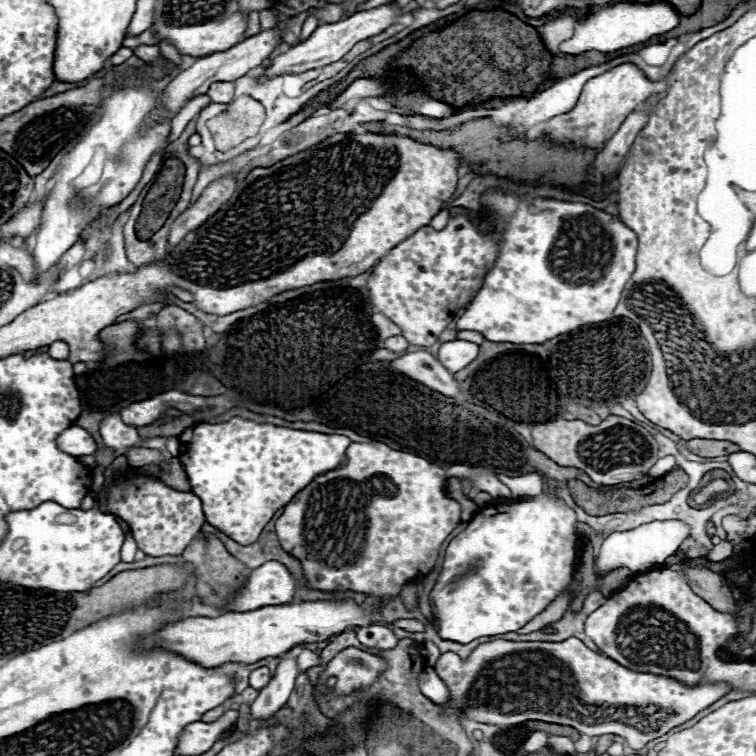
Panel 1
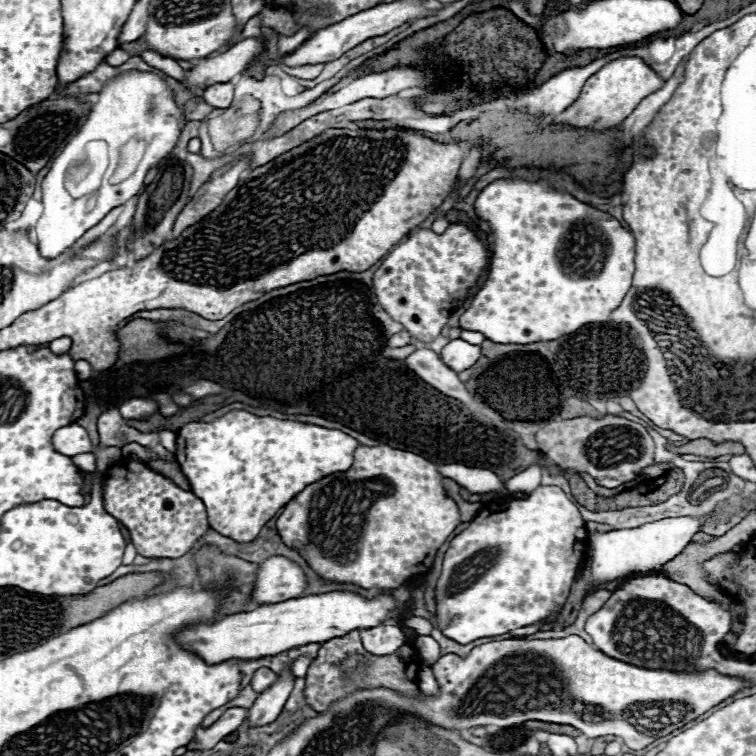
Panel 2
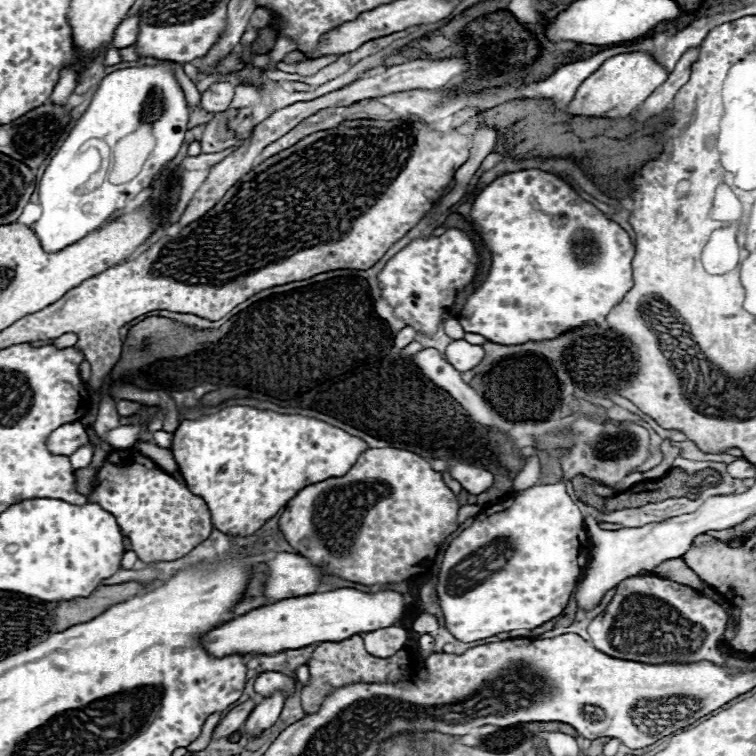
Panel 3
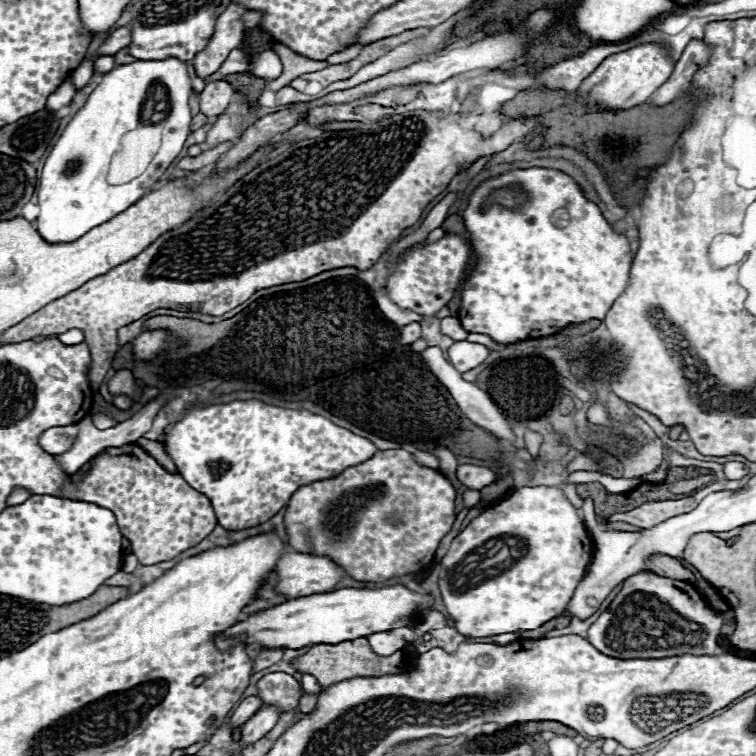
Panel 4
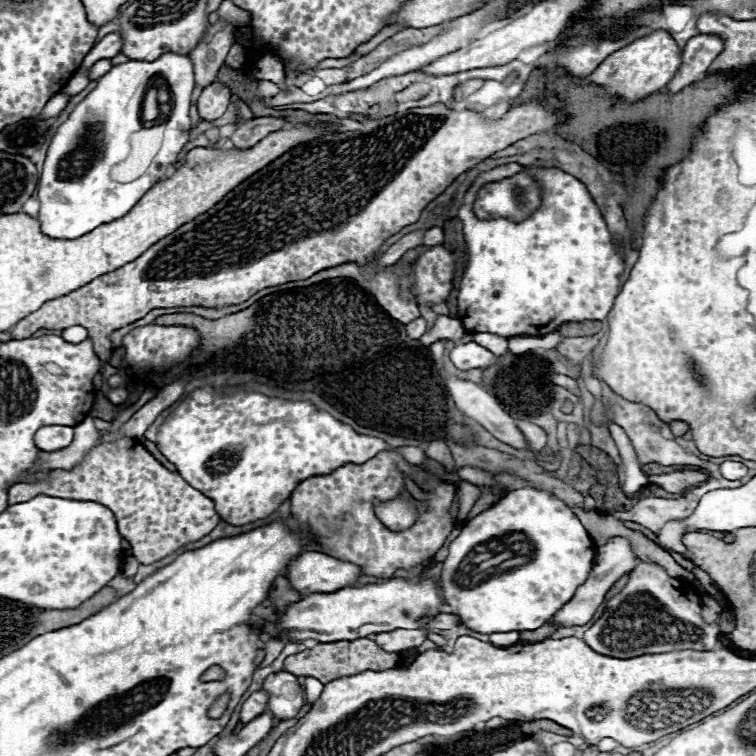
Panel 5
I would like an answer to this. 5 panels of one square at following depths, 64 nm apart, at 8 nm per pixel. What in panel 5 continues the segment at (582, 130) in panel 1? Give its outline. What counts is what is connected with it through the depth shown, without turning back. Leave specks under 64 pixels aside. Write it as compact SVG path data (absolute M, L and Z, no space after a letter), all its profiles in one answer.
M654 30L648 36L636 38L632 44L612 52L586 80L606 86L608 94L616 94L622 100L636 102L664 88L678 72L680 64L682 64L682 48L676 44L672 34L666 30Z

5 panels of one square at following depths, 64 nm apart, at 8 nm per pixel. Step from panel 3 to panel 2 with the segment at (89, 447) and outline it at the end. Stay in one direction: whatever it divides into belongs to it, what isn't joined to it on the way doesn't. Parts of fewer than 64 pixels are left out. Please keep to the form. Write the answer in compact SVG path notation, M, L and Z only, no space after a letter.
M82 452L82 454L76 454L72 456L72 462L84 470L84 472L94 472L96 470L96 464L94 464L94 454L92 452Z

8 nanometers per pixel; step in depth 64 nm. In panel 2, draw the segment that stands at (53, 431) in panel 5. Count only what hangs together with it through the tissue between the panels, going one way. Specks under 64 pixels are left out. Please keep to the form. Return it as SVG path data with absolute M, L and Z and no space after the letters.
M68 424L64 428L58 428L52 436L52 446L56 452L66 454L66 456L76 456L76 452L90 452L92 444L88 438L88 432L74 424Z

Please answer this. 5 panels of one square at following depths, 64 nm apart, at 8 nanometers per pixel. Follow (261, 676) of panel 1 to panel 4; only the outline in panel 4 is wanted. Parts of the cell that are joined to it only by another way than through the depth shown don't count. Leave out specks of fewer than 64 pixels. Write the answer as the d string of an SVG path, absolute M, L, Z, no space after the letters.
M286 672L266 674L258 682L258 696L264 700L264 704L274 706L280 712L296 710L302 694L304 694L304 690L302 690L300 682Z

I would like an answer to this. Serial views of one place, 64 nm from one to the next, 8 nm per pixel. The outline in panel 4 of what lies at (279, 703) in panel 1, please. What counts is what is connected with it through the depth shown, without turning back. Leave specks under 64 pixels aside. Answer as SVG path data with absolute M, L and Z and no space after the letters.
M262 706L260 712L256 712L244 726L242 726L242 736L240 736L240 748L246 748L254 742L258 742L260 738L264 738L272 728L274 724L278 722L278 716L280 712L276 712L276 708L268 708L268 706Z

